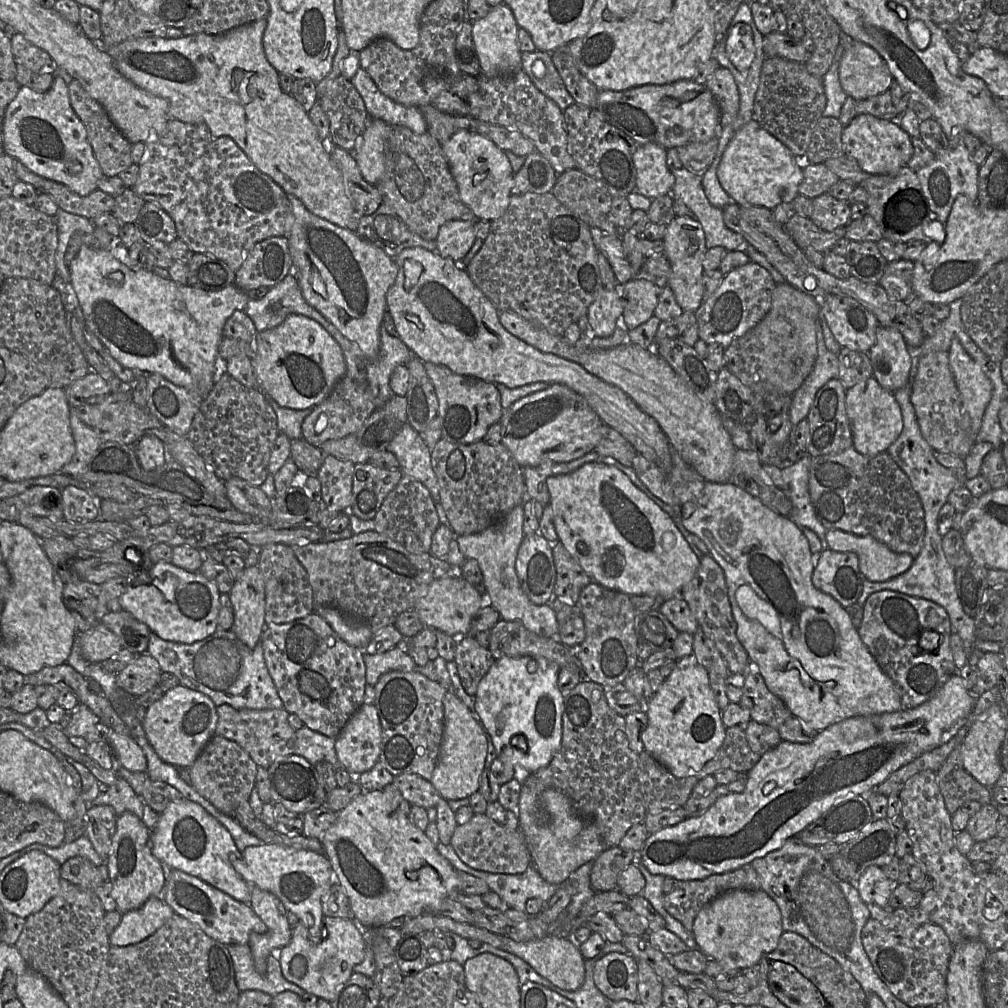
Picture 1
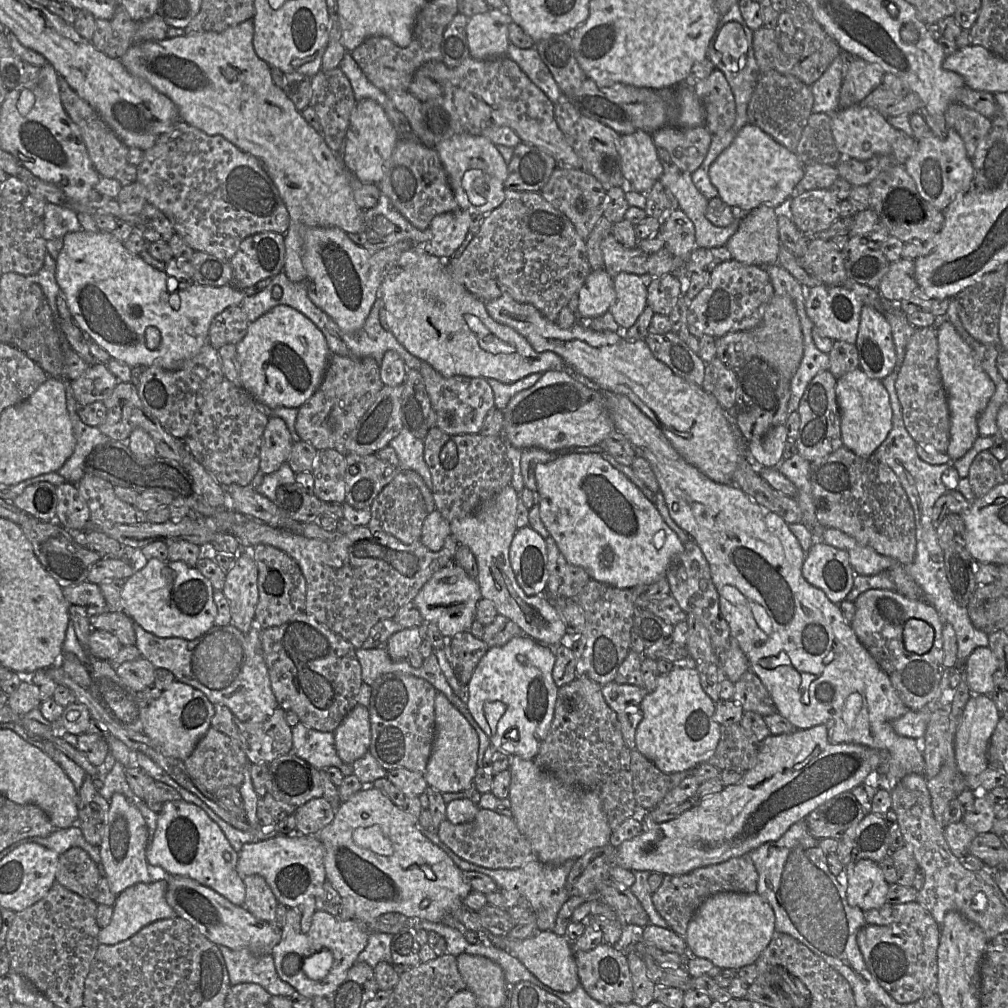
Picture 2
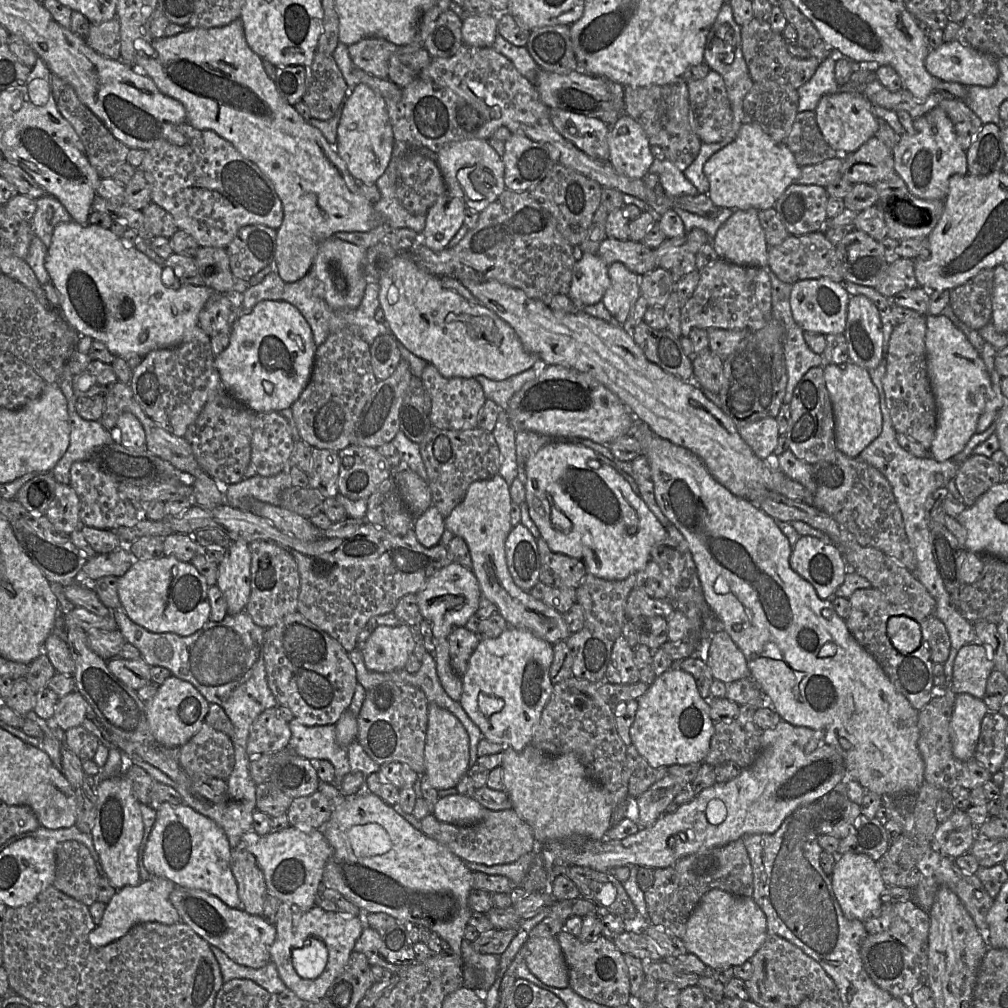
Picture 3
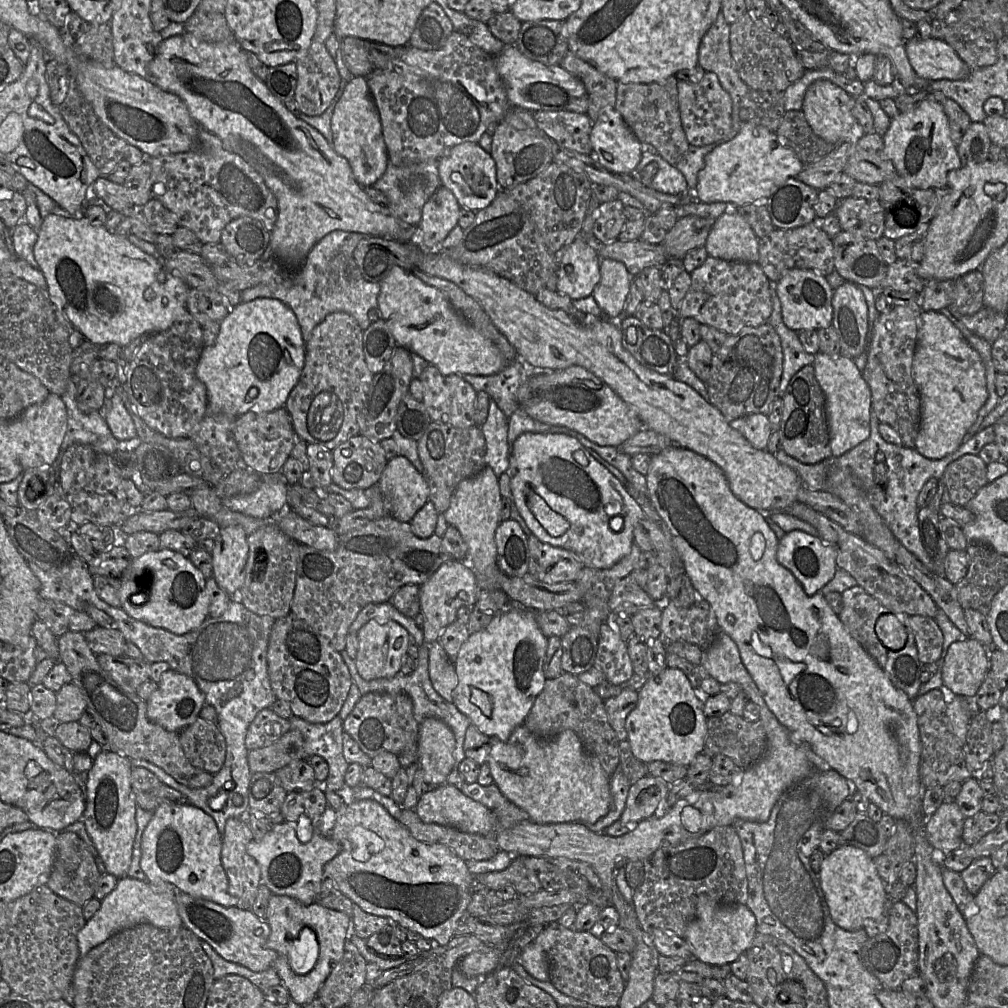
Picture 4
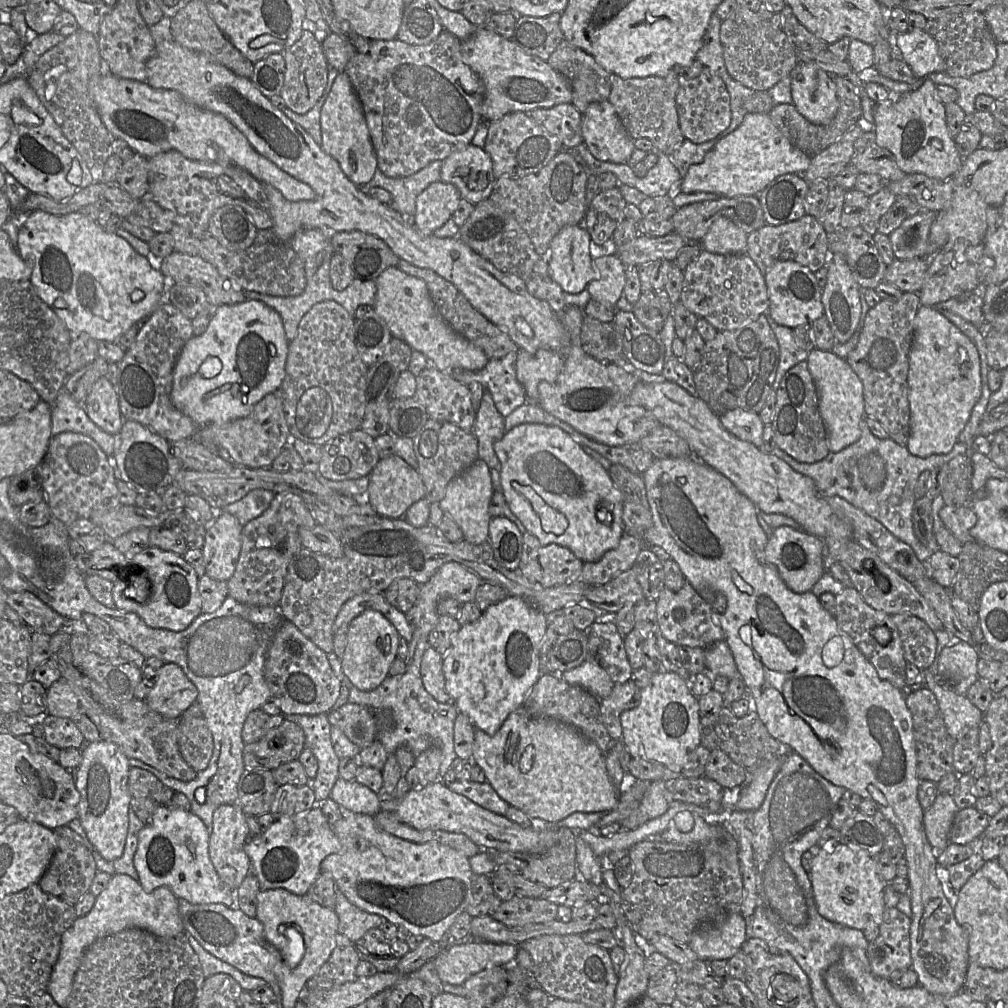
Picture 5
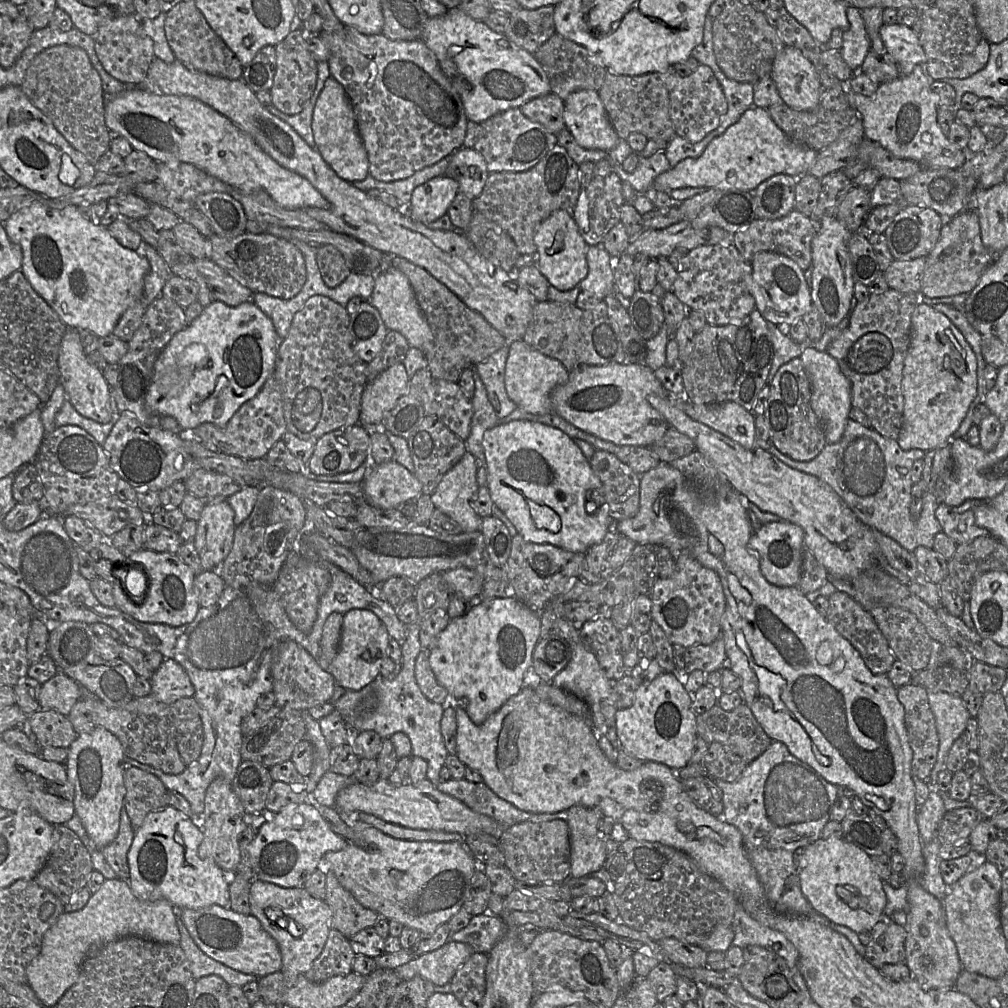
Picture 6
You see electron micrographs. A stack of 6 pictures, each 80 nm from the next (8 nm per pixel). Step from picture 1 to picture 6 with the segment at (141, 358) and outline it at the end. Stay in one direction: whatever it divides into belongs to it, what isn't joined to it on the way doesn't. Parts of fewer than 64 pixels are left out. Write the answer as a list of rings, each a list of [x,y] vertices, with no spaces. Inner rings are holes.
[[[35,202],[13,213],[3,226],[22,252],[22,273],[68,329],[85,329],[99,338],[111,335],[121,315],[143,293],[144,277],[150,268],[148,260],[123,247],[105,226],[82,216],[76,206],[55,209]]]

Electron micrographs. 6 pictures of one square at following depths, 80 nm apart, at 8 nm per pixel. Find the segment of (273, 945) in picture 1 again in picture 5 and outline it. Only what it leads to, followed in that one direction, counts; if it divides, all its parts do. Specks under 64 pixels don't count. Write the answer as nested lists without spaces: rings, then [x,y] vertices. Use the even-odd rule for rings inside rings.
[[[224,804],[214,811],[210,831],[209,855],[221,880],[233,890],[236,890],[243,880],[252,873],[251,861],[245,852],[247,835],[247,815],[239,805]]]

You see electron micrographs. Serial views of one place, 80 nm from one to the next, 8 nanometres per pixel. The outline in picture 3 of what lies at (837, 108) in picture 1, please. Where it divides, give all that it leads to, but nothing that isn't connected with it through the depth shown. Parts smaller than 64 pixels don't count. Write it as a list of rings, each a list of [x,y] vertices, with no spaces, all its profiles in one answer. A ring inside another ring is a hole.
[[[832,50],[818,66],[814,75],[805,84],[797,89],[798,111],[814,111],[822,96],[834,94],[838,91],[843,92],[860,92],[850,83],[839,86],[835,78],[835,64],[839,58],[845,57],[840,52]]]

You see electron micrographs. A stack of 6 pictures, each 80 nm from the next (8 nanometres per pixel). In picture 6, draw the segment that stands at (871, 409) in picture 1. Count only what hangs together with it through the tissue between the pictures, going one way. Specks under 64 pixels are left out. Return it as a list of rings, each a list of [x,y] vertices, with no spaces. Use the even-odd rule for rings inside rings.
[[[807,347],[803,349],[799,358],[810,381],[811,407],[823,425],[826,443],[837,443],[843,436],[847,421],[850,419],[850,410],[853,407],[851,382],[841,372],[837,361],[826,351]]]

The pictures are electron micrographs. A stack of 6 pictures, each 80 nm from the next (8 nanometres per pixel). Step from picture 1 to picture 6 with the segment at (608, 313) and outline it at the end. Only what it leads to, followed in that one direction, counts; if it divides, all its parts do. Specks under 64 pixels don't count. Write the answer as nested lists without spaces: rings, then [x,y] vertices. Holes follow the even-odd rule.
[[[556,210],[537,228],[534,242],[537,247],[535,265],[551,286],[571,290],[588,274],[587,243],[572,216],[566,210]]]

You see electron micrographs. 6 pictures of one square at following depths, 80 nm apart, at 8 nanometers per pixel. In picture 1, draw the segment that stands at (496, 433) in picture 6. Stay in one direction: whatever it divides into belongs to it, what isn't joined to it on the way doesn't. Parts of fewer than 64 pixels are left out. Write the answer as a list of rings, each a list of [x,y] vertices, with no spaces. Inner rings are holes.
[[[588,462],[571,473],[548,477],[546,484],[558,539],[592,581],[629,596],[659,594],[665,600],[680,597],[683,587],[695,576],[700,558],[673,519],[622,471],[610,464]]]

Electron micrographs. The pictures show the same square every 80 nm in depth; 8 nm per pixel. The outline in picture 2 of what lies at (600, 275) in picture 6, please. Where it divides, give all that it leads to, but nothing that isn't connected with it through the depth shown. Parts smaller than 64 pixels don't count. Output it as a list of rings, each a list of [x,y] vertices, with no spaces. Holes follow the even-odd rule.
[[[621,272],[613,278],[616,301],[609,312],[621,328],[632,327],[647,305],[647,278]]]

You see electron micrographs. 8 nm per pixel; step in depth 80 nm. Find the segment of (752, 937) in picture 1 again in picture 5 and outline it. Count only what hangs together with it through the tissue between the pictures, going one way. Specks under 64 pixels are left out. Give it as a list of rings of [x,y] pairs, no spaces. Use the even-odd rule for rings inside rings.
[[[731,913],[697,929],[688,945],[701,960],[728,960],[746,940],[744,917]]]

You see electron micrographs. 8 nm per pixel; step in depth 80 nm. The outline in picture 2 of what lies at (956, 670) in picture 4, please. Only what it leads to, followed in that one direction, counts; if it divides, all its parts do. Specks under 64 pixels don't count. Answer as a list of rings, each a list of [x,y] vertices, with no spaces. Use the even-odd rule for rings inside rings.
[[[989,647],[972,651],[965,663],[966,682],[972,694],[989,695],[993,690],[993,674],[999,661]]]

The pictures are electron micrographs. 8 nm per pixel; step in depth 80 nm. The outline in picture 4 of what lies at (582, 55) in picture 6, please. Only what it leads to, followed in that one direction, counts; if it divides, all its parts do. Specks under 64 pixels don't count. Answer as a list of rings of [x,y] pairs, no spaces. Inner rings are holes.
[[[570,50],[559,66],[584,84],[589,101],[586,114],[592,121],[597,120],[605,111],[611,111],[615,107],[616,80],[605,75],[592,64],[575,56]]]

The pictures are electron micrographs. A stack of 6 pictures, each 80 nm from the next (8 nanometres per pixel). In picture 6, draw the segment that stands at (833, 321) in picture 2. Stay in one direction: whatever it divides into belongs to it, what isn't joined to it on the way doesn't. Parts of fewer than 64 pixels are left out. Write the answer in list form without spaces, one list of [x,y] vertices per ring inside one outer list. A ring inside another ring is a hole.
[[[759,252],[750,261],[752,267],[751,294],[758,310],[766,321],[776,325],[793,323],[814,306],[805,271],[788,257],[774,252]]]

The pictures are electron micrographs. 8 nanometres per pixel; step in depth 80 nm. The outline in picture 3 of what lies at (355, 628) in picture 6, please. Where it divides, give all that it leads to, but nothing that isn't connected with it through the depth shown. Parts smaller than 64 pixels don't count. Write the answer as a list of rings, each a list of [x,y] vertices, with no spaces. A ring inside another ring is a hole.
[[[378,626],[364,644],[359,644],[365,666],[373,672],[392,672],[405,668],[416,646],[413,628],[400,626]]]

